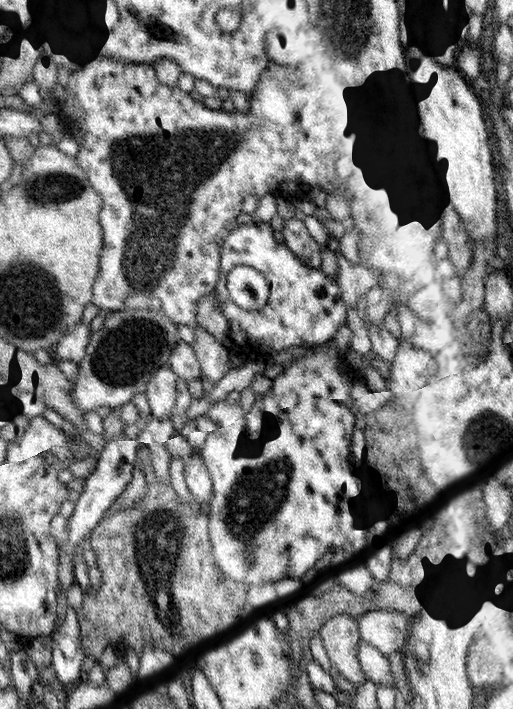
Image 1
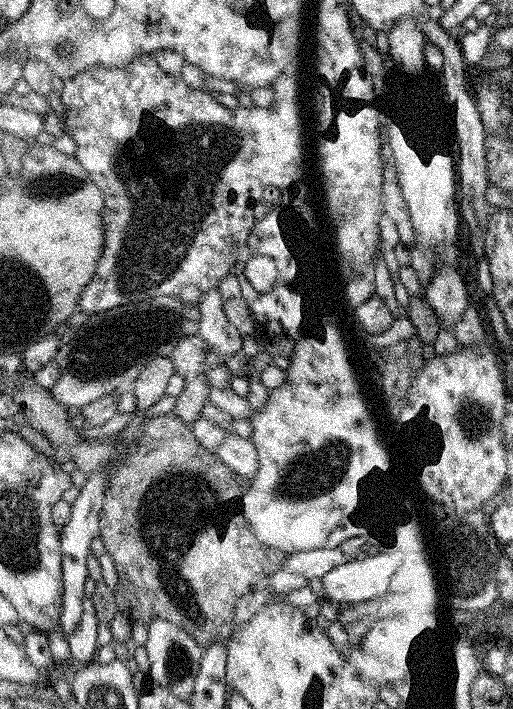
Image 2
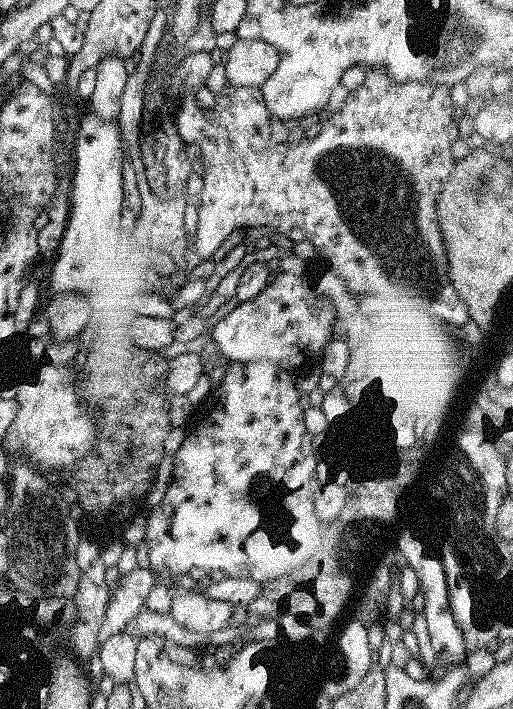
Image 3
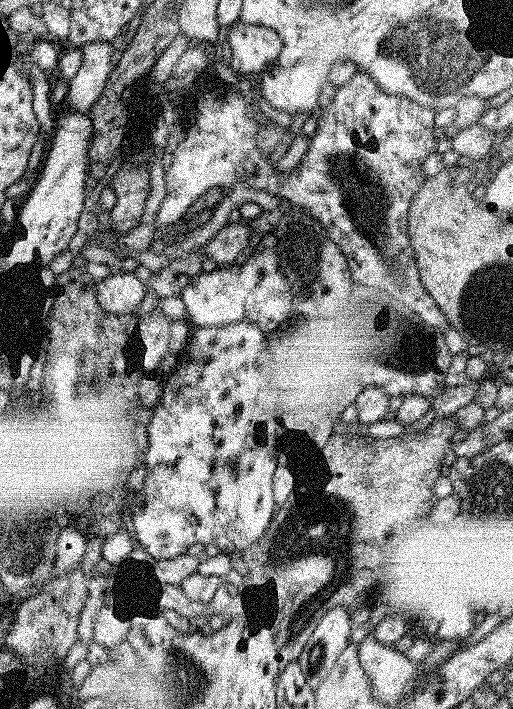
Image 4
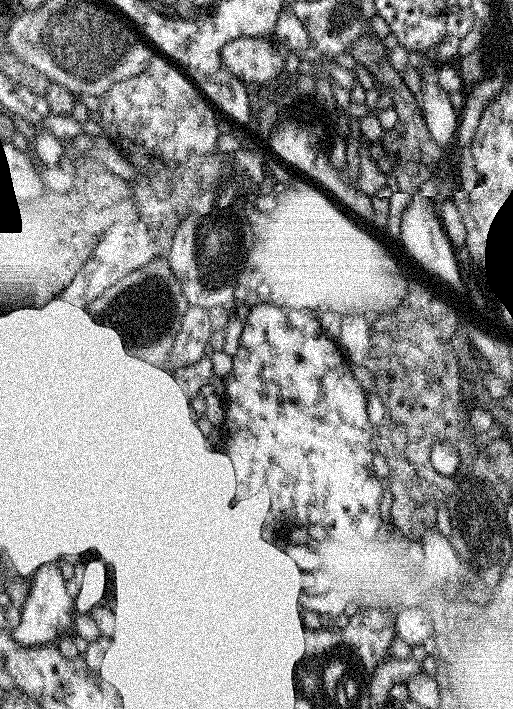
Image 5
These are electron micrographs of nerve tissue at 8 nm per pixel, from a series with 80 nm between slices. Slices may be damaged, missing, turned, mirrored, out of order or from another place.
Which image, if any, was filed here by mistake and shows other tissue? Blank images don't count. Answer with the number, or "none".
none

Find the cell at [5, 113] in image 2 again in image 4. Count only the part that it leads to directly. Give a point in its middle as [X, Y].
[476, 143]

